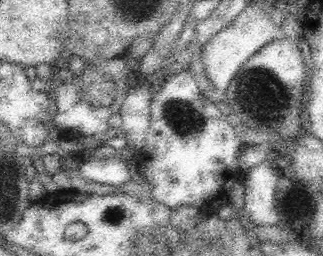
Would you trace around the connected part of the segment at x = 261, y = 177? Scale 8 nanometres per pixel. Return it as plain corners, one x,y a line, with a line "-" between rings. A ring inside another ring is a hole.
265,160
250,168
242,180
245,186
243,211
250,221
262,226
271,226
273,232
280,226
280,216
274,205
276,199
277,169

